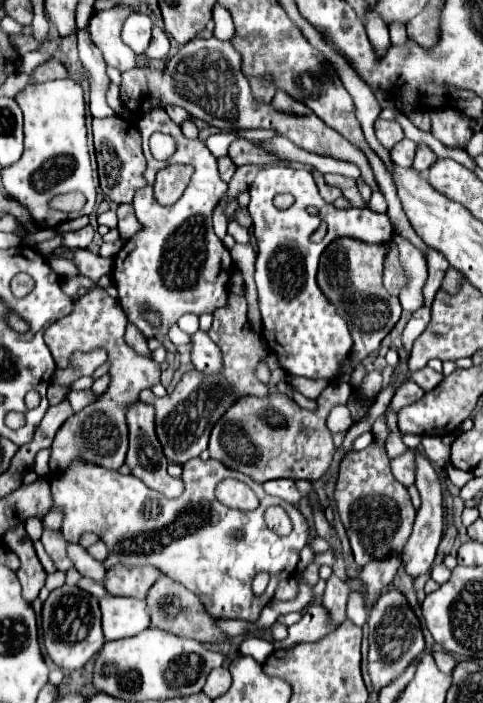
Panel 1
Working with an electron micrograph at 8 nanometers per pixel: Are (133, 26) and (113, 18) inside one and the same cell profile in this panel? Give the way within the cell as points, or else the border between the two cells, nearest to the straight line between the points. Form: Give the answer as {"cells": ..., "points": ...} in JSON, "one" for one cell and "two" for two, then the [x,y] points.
{"cells":"two","points":[[136,11],[130,13],[128,18],[125,18],[121,36],[124,43],[141,58]]}

